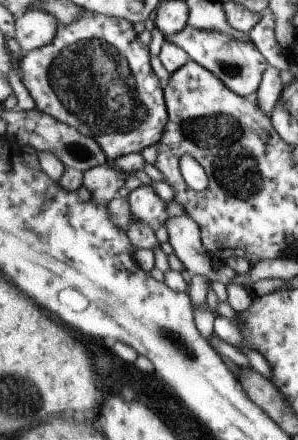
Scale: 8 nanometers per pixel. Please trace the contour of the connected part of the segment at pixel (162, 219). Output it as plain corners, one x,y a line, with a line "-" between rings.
142,185
130,191
127,200
134,222
146,222
154,228
154,232
160,227
166,227
166,222
170,220
166,214
167,202
156,194
151,185

